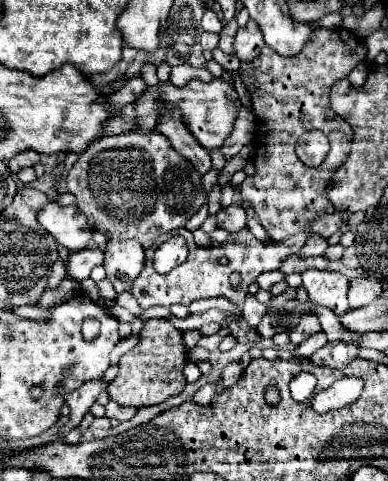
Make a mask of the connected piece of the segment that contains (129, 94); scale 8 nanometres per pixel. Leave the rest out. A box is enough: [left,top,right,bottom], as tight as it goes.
[106,77,146,111]

